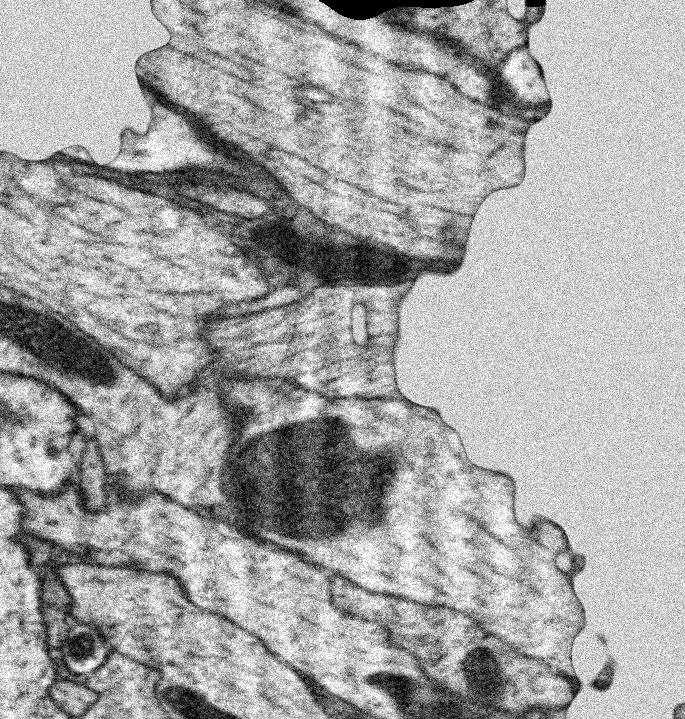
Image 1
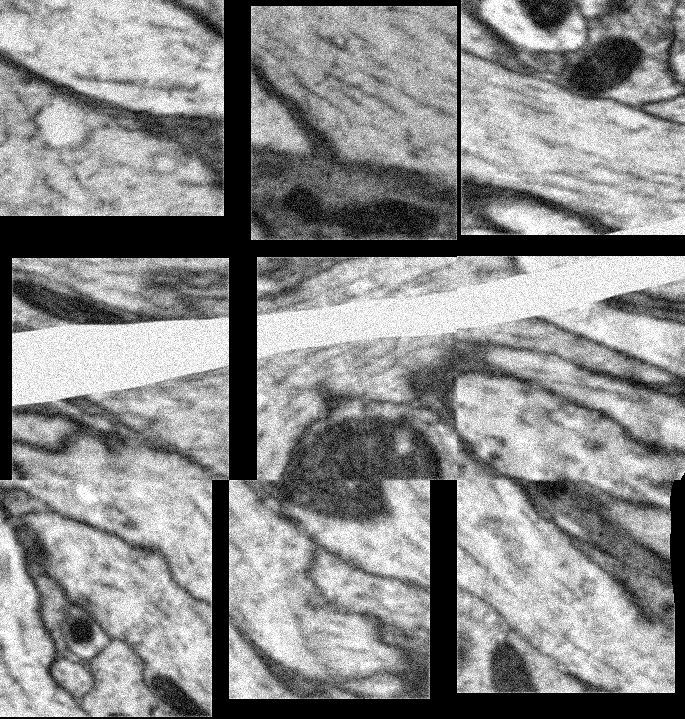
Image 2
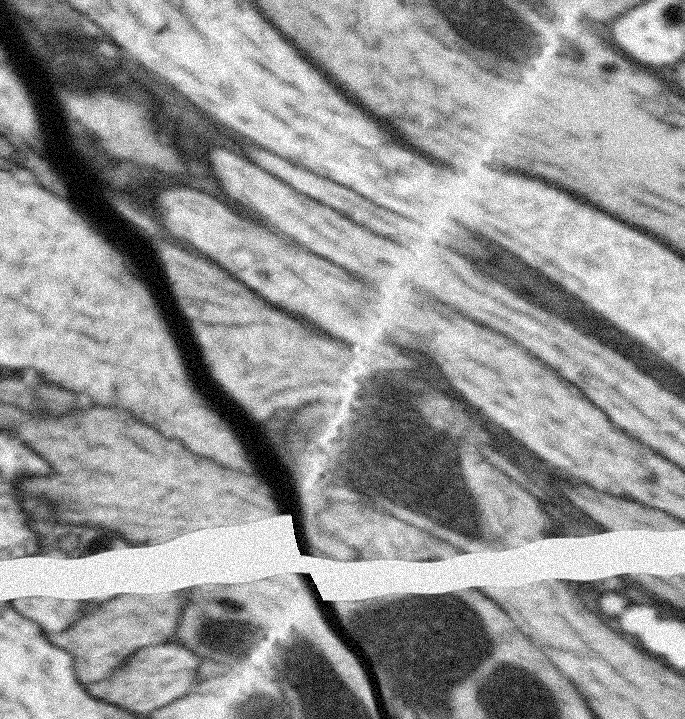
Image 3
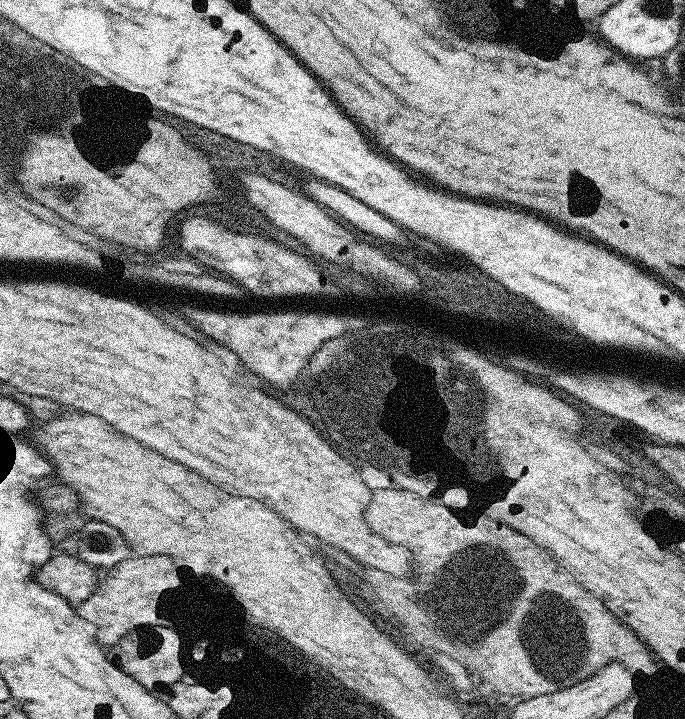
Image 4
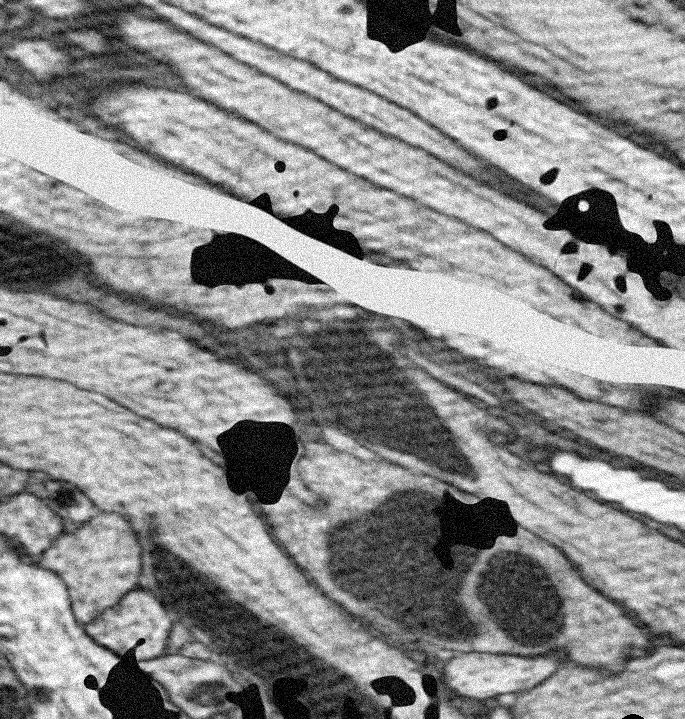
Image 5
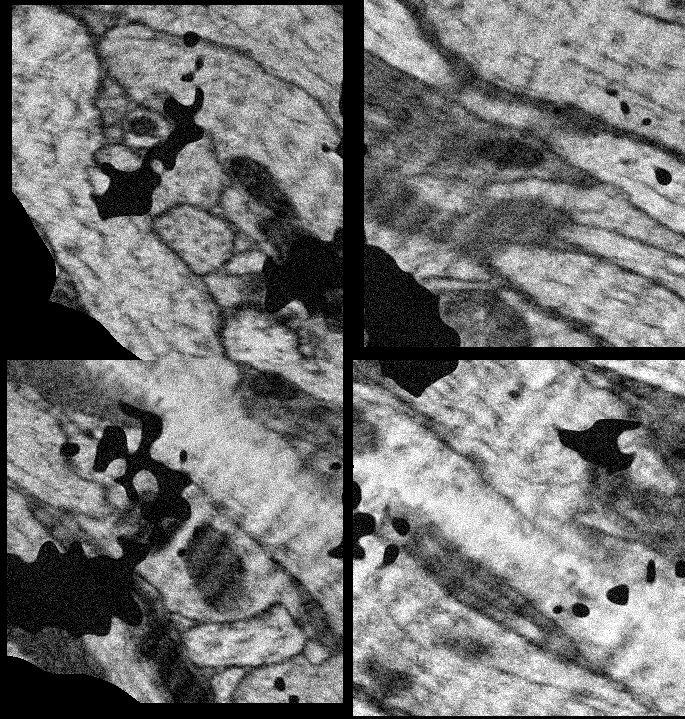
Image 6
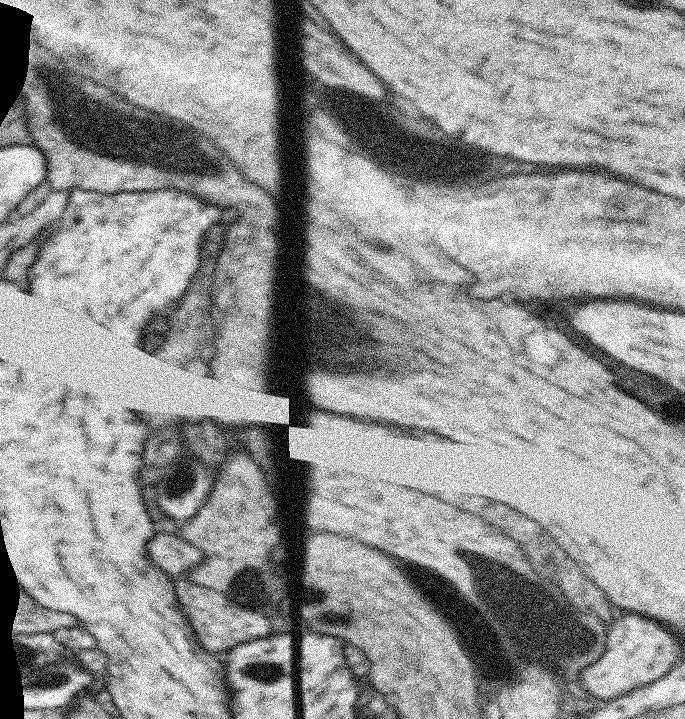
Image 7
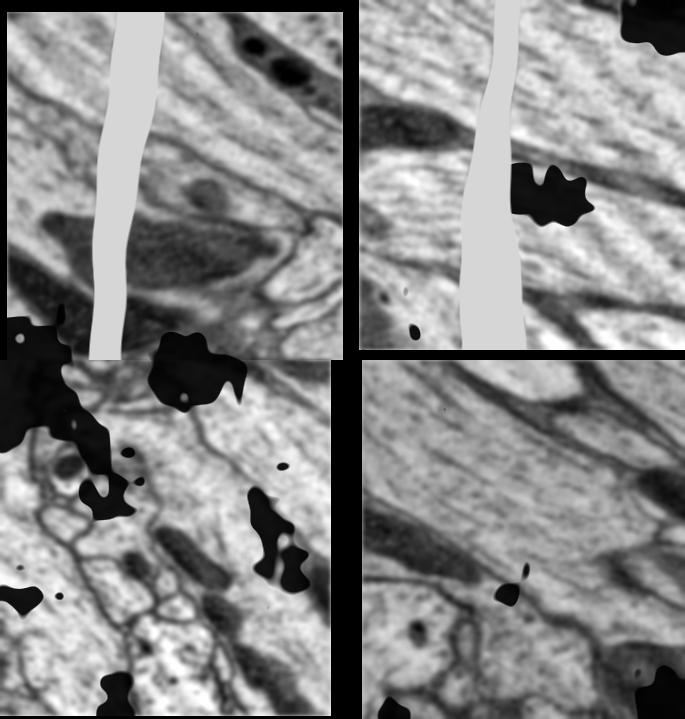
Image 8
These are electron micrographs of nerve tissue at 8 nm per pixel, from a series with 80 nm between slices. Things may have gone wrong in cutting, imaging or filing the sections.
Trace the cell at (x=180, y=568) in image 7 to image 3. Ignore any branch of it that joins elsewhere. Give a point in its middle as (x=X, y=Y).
(x=50, y=606)

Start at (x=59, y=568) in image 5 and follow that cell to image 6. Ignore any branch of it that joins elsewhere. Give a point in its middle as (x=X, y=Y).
(x=183, y=170)

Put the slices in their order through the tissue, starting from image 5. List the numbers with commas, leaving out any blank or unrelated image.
5, 3, 4, 6, 2, 1, 8, 7

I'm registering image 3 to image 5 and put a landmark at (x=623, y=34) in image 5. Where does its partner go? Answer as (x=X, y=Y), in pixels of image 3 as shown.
(x=653, y=140)

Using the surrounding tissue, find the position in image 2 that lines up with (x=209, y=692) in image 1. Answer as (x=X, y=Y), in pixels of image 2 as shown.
(x=191, y=685)

